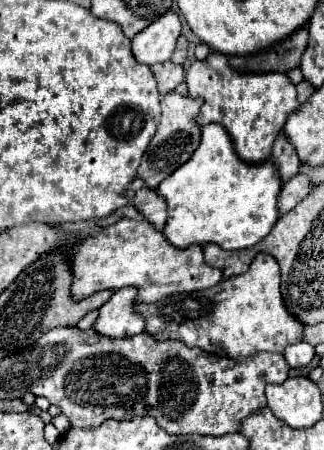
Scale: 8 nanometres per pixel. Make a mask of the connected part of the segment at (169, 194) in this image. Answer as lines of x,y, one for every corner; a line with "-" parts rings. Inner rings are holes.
205,125
201,129
199,149
173,175
159,183
157,193
167,203
165,239
185,249
191,245
215,243
221,249
237,251
259,243
269,235
279,219
277,195
281,181
271,161
249,165
235,155
233,143
221,125

